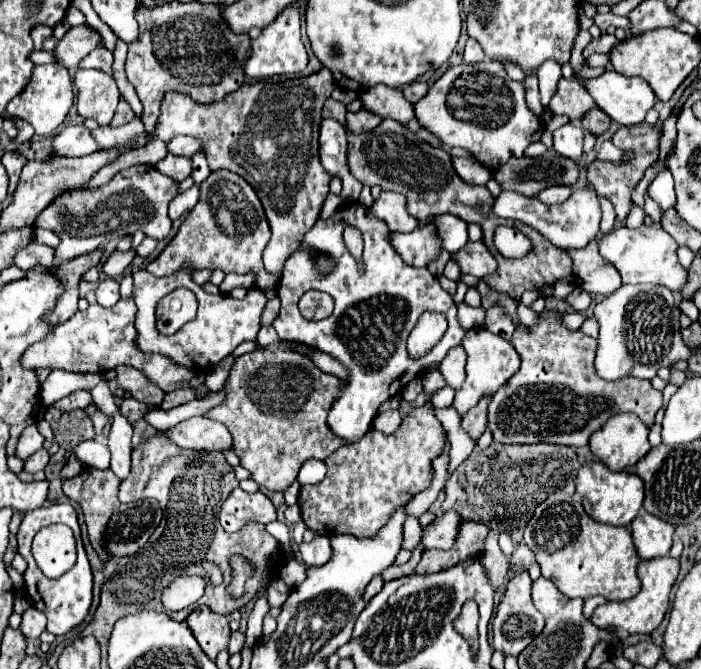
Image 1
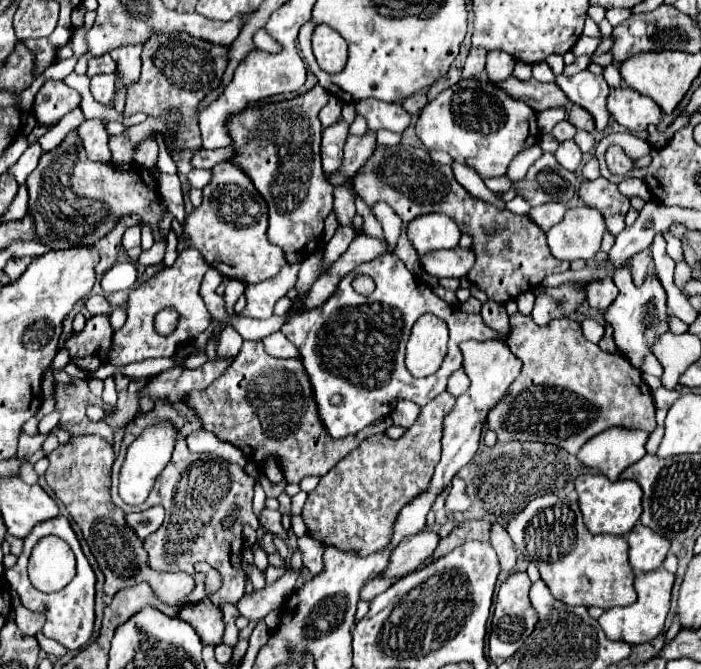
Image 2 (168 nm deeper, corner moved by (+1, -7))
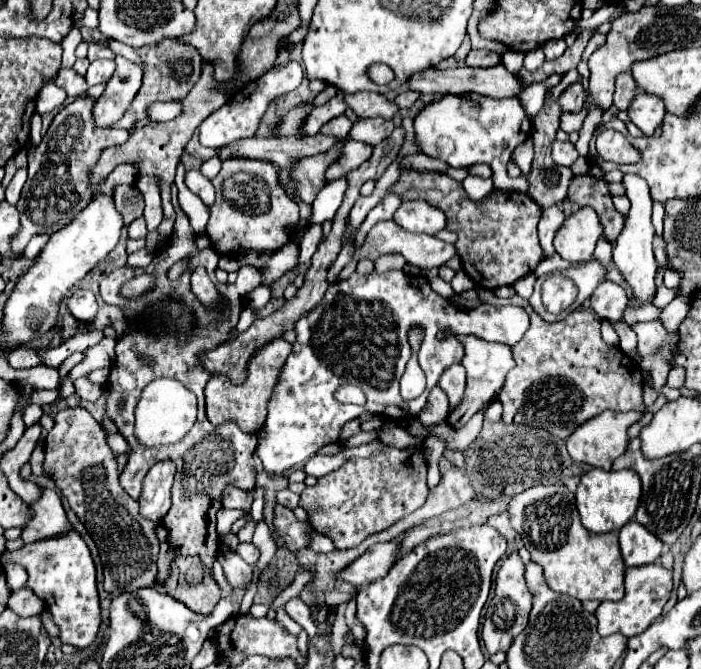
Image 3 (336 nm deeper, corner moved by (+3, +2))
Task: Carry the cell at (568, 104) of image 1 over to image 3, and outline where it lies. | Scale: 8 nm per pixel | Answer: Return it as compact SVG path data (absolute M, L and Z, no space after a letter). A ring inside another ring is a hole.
M503 64L493 66L493 68L449 68L449 70L437 70L437 68L427 68L425 72L413 74L409 80L409 90L419 92L419 94L481 94L489 98L507 98L507 96L519 96L523 90L523 84L515 74L509 74Z

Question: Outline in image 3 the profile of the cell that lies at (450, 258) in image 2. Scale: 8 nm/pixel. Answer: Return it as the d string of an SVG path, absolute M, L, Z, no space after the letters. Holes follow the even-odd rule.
M381 220L377 222L369 234L365 236L365 242L361 246L353 244L355 246L355 252L353 252L353 260L355 262L361 262L361 260L371 260L375 262L379 256L383 254L401 254L407 264L411 266L417 266L417 268L439 268L441 264L445 264L449 258L453 258L457 254L455 246L453 244L447 244L447 242L441 242L437 240L435 236L425 236L425 234L411 234L411 232L405 232L399 224L395 224L393 220Z

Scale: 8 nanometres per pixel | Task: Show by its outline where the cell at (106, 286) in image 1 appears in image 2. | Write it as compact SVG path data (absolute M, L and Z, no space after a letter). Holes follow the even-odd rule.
M91 295L87 299L87 309L93 313L93 315L107 315L111 311L111 303L103 297L103 295Z

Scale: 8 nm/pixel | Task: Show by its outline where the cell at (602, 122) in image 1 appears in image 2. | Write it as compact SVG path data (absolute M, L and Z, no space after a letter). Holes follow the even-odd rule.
M573 105L573 107L569 109L569 117L567 117L567 119L569 119L577 129L583 129L583 131L589 131L589 133L595 131L593 115L591 115L587 109L579 107L579 105Z

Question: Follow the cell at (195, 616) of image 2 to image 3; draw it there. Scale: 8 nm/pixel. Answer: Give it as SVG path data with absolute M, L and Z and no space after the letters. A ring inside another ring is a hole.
M177 556L163 588L197 614L209 614L221 598L221 588L197 556Z

